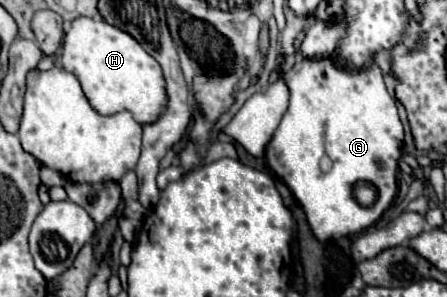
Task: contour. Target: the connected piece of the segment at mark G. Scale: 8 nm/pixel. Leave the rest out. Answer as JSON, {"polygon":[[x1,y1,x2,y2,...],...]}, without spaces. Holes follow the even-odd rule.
{"polygon":[[331,58,325,60,297,60,295,66,285,74,289,86,289,108,283,114,271,142,267,144,269,168,289,186,295,200,303,206,307,222,317,240,341,238,357,234,369,228,387,208,379,196,375,204,361,206,353,198,353,184,359,180,371,182,381,194,385,190,397,190,397,160,403,154,403,126,397,114,393,96,387,92,381,68,371,64,365,70,337,68],[329,158,329,170,321,168,321,160]]}

